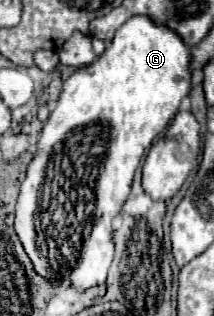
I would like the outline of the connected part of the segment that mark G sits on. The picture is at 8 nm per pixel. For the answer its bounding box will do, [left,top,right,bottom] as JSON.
[16,16,192,290]

